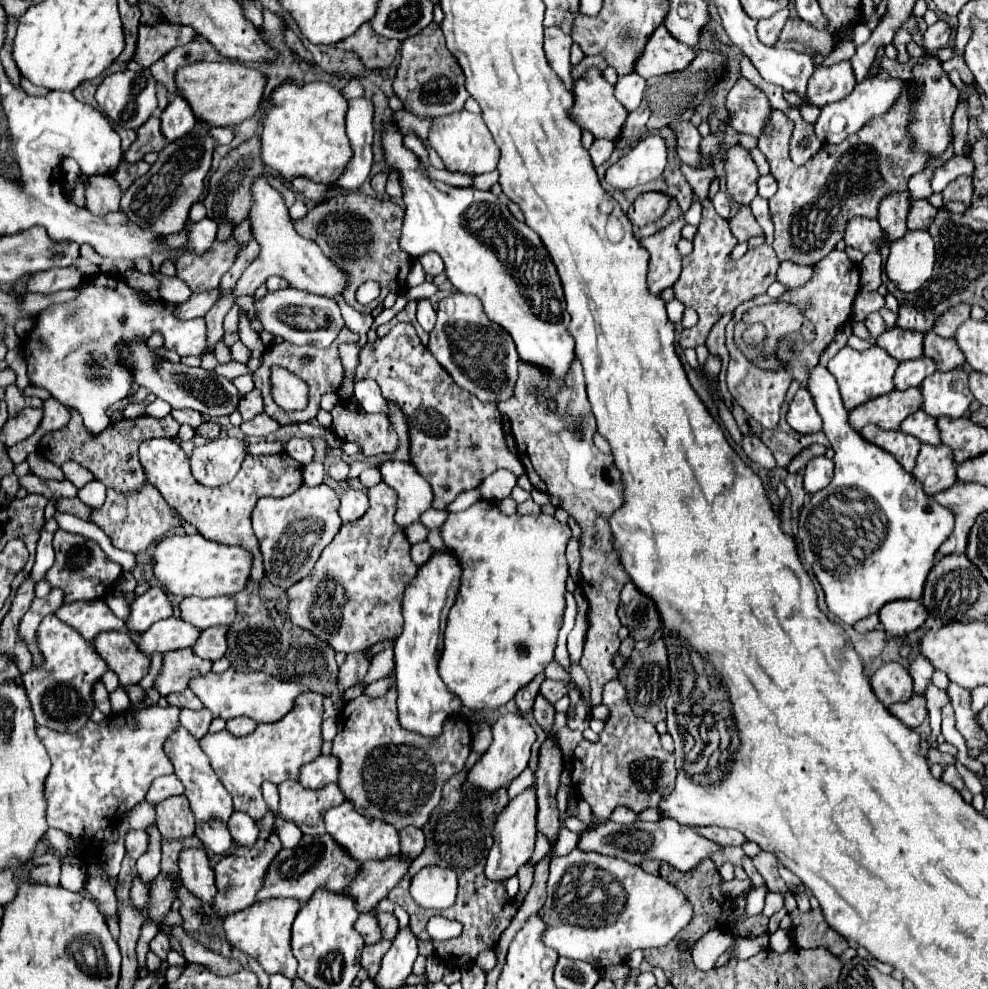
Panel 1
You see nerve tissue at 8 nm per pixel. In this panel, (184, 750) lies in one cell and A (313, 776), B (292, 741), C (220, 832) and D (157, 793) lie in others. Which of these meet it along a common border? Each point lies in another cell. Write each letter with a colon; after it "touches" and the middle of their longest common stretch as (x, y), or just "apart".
A: apart
B: touches (216, 775)
C: touches (210, 821)
D: touches (180, 781)

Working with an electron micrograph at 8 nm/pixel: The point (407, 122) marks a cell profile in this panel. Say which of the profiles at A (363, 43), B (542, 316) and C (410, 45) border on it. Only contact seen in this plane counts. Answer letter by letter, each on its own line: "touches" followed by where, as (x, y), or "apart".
A: apart
B: touches (398, 126)
C: touches (417, 116)

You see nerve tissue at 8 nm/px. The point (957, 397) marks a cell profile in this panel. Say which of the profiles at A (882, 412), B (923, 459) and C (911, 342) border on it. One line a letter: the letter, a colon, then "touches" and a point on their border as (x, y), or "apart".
A: touches (922, 397)
B: apart
C: apart

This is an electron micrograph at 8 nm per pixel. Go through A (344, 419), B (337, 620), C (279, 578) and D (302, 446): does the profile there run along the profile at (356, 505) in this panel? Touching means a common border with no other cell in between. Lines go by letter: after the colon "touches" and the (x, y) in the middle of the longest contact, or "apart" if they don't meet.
A: apart
B: touches (363, 513)
C: touches (338, 510)
D: apart

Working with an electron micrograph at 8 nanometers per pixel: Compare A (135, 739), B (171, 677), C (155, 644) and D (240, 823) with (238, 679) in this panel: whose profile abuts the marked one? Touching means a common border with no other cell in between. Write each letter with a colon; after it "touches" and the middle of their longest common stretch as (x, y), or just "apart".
A: apart
B: touches (196, 677)
C: apart
D: apart

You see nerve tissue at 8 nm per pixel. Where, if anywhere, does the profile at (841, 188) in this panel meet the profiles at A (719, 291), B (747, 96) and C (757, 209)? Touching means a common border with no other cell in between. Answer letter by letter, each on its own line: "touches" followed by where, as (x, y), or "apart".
A: touches (775, 253)
B: touches (764, 122)
C: touches (772, 223)

